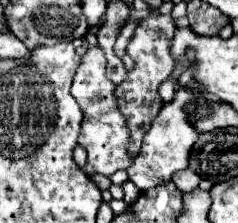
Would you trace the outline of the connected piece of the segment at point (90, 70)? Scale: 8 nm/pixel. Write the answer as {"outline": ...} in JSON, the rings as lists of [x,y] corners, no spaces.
{"outline":[[[88,47],[86,55],[82,57],[82,63],[76,71],[74,83],[72,83],[72,95],[80,103],[82,113],[84,113],[78,143],[86,147],[88,163],[94,167],[96,173],[128,169],[132,165],[132,157],[126,151],[130,133],[128,133],[128,127],[126,127],[126,119],[118,111],[118,103],[116,103],[116,97],[114,97],[116,85],[104,75],[104,71],[106,71],[104,51],[100,47]]]}

